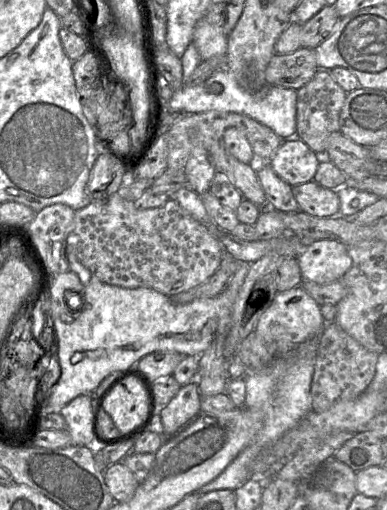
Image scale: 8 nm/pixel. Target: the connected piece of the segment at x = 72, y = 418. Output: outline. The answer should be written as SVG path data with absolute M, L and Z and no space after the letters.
M84 394L61 409L60 414L66 421L71 445L91 447L95 444L92 433L94 405L95 394Z

